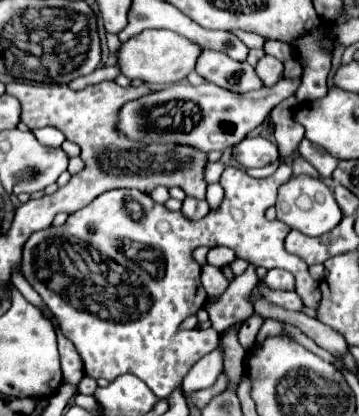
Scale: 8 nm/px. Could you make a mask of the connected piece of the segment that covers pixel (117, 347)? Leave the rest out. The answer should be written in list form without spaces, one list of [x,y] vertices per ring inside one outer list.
[[[280,164],[272,176],[260,180],[250,178],[244,170],[230,166],[220,178],[224,188],[220,206],[196,222],[184,218],[180,210],[172,212],[164,204],[156,204],[140,190],[104,192],[82,210],[70,214],[64,226],[50,226],[46,230],[34,232],[22,250],[20,270],[30,286],[42,296],[50,312],[60,318],[62,334],[76,346],[88,376],[106,378],[112,382],[118,374],[130,372],[146,382],[158,398],[168,398],[170,392],[182,384],[186,372],[218,346],[218,334],[212,328],[178,332],[182,320],[196,314],[206,304],[206,292],[200,284],[200,266],[192,258],[192,250],[196,246],[226,246],[232,248],[238,258],[250,264],[264,266],[268,270],[282,268],[292,272],[298,284],[298,296],[308,308],[318,308],[318,282],[312,280],[306,262],[284,248],[284,238],[288,236],[290,228],[280,220],[266,220],[264,216],[264,210],[276,202],[278,186],[288,182],[290,176],[290,164]]]

